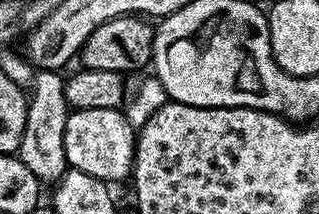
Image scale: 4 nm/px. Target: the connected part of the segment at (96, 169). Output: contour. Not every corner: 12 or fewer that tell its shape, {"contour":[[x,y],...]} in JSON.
{"contour":[[70,110],[68,166],[116,185],[133,174],[124,110]]}

